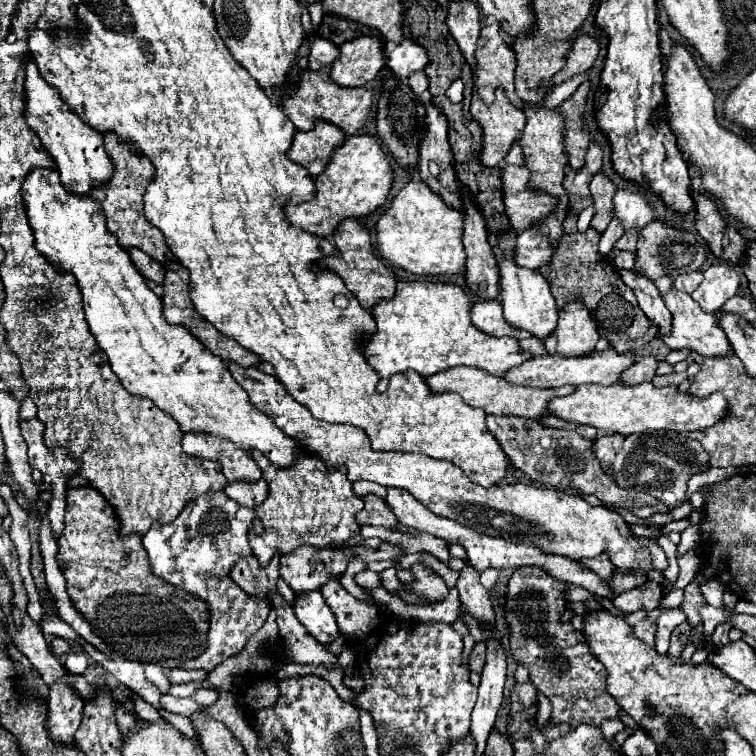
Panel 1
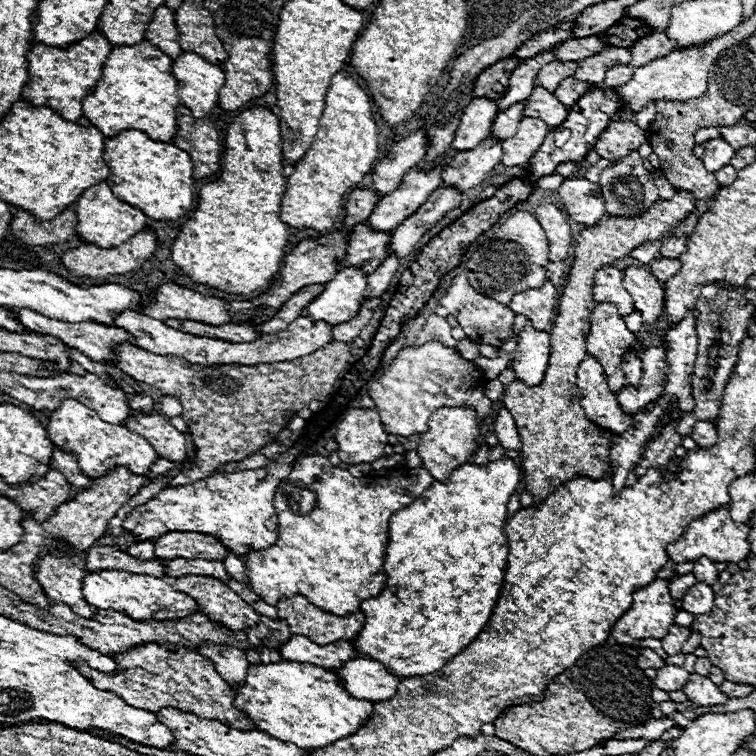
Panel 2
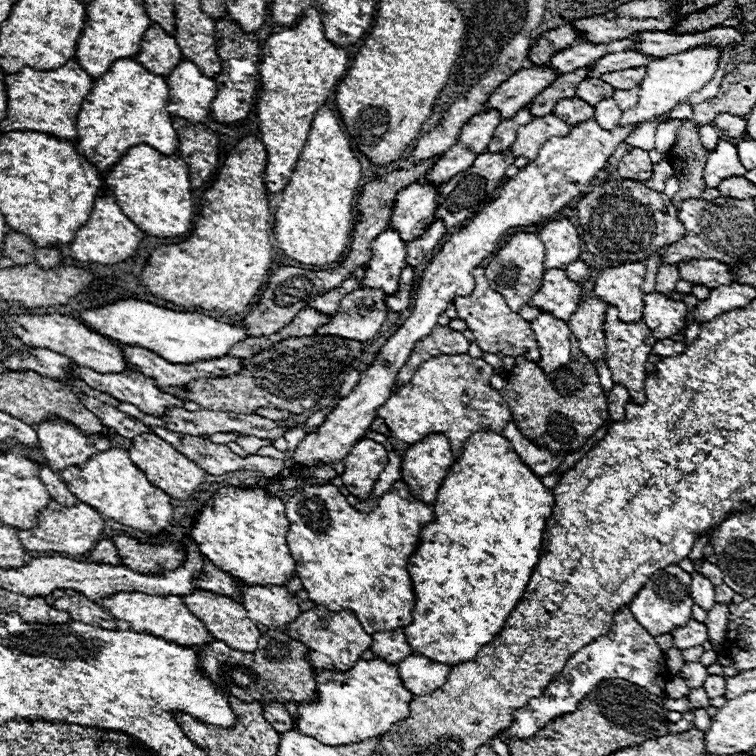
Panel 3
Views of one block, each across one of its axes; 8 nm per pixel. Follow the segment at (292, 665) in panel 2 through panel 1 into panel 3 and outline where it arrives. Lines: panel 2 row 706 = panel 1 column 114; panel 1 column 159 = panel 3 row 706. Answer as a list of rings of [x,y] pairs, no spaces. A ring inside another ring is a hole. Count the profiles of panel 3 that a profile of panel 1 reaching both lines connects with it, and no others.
[[[374,658],[358,660],[354,668],[346,672],[316,670],[314,674],[318,688],[316,700],[296,704],[298,718],[294,722],[294,730],[316,738],[326,746],[342,746],[382,736],[390,730],[394,722],[400,722],[410,714],[408,702],[414,698],[414,694],[402,686],[396,664],[388,664],[384,660]]]

